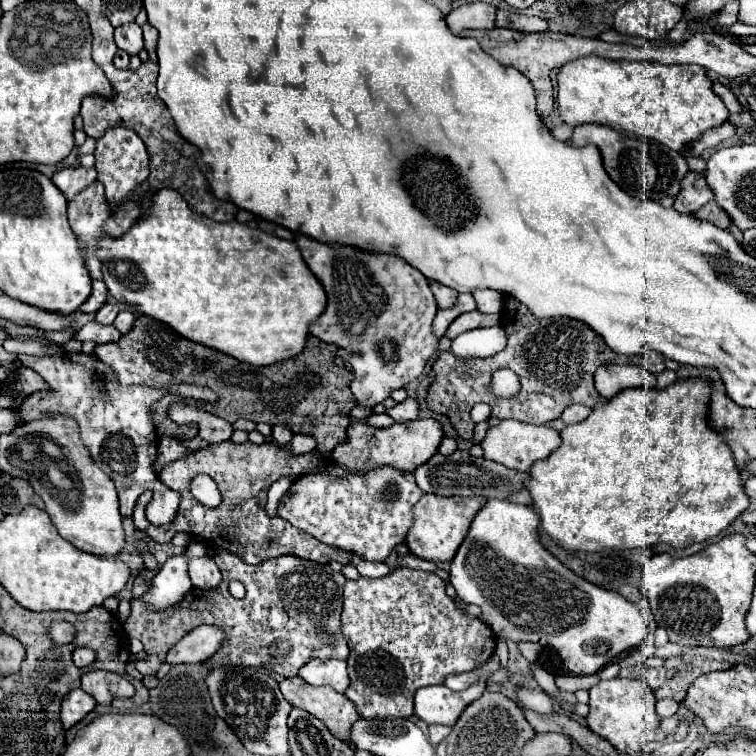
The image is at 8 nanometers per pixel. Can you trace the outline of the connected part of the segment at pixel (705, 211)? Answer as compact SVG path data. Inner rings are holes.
M710 201L710 203L706 203L706 205L702 205L702 209L698 209L696 213L692 213L696 219L702 219L702 221L708 221L708 223L714 223L716 227L720 227L720 229L726 229L728 225L730 225L730 217L714 203L714 201Z

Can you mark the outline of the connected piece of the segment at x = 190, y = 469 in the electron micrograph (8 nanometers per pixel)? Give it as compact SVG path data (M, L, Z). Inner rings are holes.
M224 441L224 443L208 445L190 455L184 455L182 459L168 463L160 471L158 479L170 489L182 493L182 503L180 503L180 521L172 521L170 525L164 525L164 527L154 527L150 525L150 521L146 521L146 513L144 513L146 503L152 497L142 495L138 499L138 505L134 509L134 525L138 531L146 533L156 543L168 543L176 533L184 531L190 537L204 541L212 549L222 549L240 557L248 565L258 565L266 559L280 557L280 555L296 555L300 559L308 559L316 563L338 561L342 565L350 563L350 559L354 557L350 551L342 551L338 547L326 547L318 543L316 539L298 531L278 515L270 517L266 513L266 507L258 503L258 495L270 489L272 485L270 483L270 443L254 445L246 441L242 445L234 445L232 441ZM200 473L210 475L218 483L218 489L222 493L222 503L216 509L204 507L190 493L190 483Z

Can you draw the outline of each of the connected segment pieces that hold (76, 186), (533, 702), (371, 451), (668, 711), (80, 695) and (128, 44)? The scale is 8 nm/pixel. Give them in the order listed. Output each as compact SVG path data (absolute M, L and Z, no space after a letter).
M68 165L64 169L58 169L52 175L52 183L66 195L66 199L72 199L76 193L86 189L90 183L96 181L96 169L94 167L74 167Z
M522 687L517 690L518 701L522 709L536 711L540 715L550 715L554 713L556 701L542 689L532 689L532 687Z
M414 419L406 423L394 423L388 429L374 429L364 421L356 421L346 431L346 441L338 443L332 451L332 459L354 475L366 475L376 467L394 467L404 473L412 473L426 463L442 441L442 425L434 419Z
M672 697L660 699L660 701L656 703L656 711L658 711L658 715L660 715L662 719L668 717L668 715L674 715L674 713L678 711L678 707L680 707L680 703L678 703L676 699L672 699Z
M74 689L70 691L64 699L62 699L62 711L60 711L60 719L64 729L70 729L72 725L76 725L80 719L84 719L92 709L96 707L94 697L90 697L88 693L84 693L82 689Z
M126 23L118 29L114 29L114 41L118 45L118 49L126 51L128 55L138 55L144 47L142 41L142 29L136 23Z

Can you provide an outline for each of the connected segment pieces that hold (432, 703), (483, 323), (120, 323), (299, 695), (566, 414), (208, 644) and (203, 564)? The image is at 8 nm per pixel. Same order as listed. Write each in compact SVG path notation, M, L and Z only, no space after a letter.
M484 681L470 685L464 691L452 691L442 685L422 687L414 695L416 715L428 725L454 725L466 705L484 693Z
M480 311L462 313L462 315L458 315L458 317L450 323L450 327L448 327L448 331L446 331L446 337L448 337L448 339L454 339L454 337L458 337L458 335L464 333L464 331L478 329L478 327L490 327L490 325L498 325L498 323L500 323L498 315L482 315Z
M122 309L120 313L118 313L118 317L114 319L114 327L120 331L120 333L126 333L126 331L130 331L130 327L134 325L134 319L136 319L136 315L132 313L132 311L126 311L126 309Z
M300 677L284 679L280 683L280 691L292 707L304 709L318 717L338 739L348 739L350 727L358 719L358 713L346 695L334 691L332 687L312 687Z
M568 405L568 407L562 411L562 419L564 419L564 423L576 423L576 421L580 421L580 419L586 419L590 411L592 411L592 409L586 407L586 405Z
M214 625L196 627L168 651L166 663L170 663L170 665L204 663L222 645L222 639L224 639L224 631Z
M196 557L188 563L188 573L192 584L198 589L214 589L220 583L220 571L210 557Z

